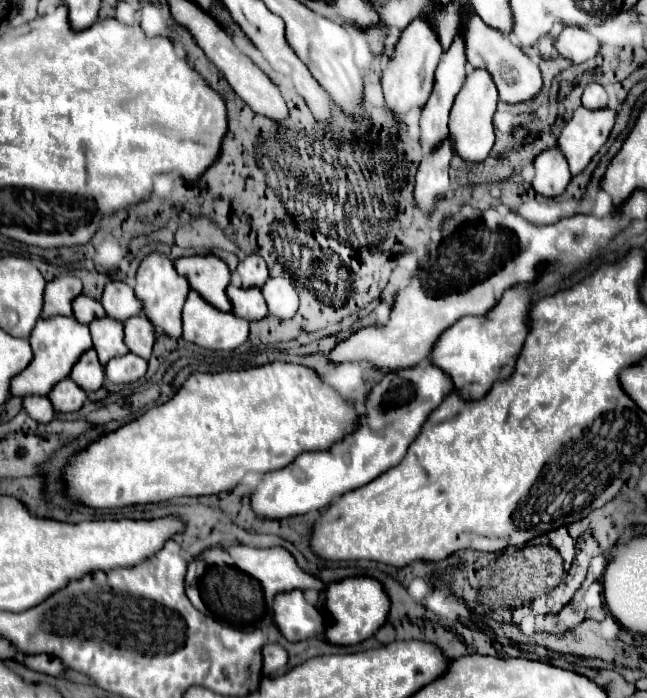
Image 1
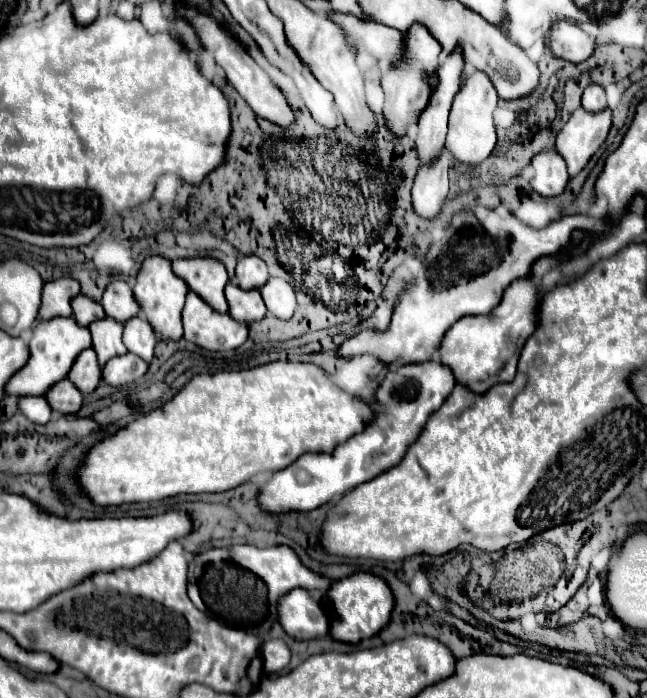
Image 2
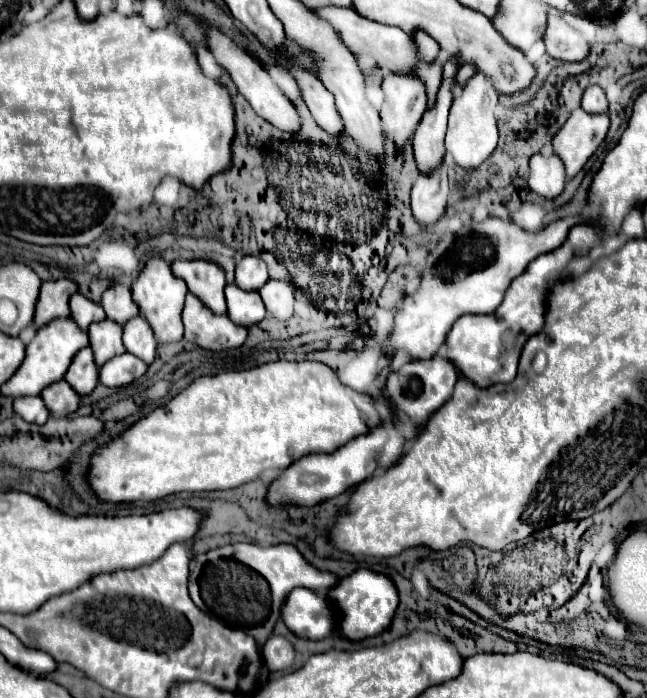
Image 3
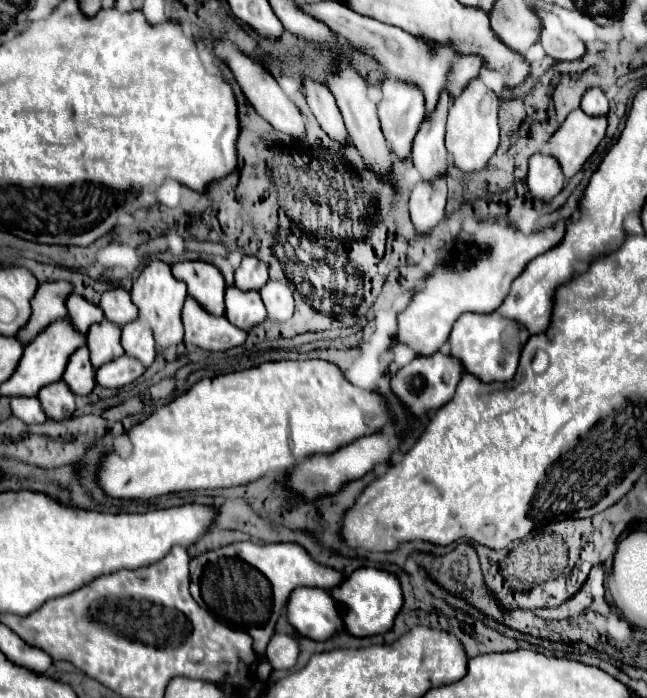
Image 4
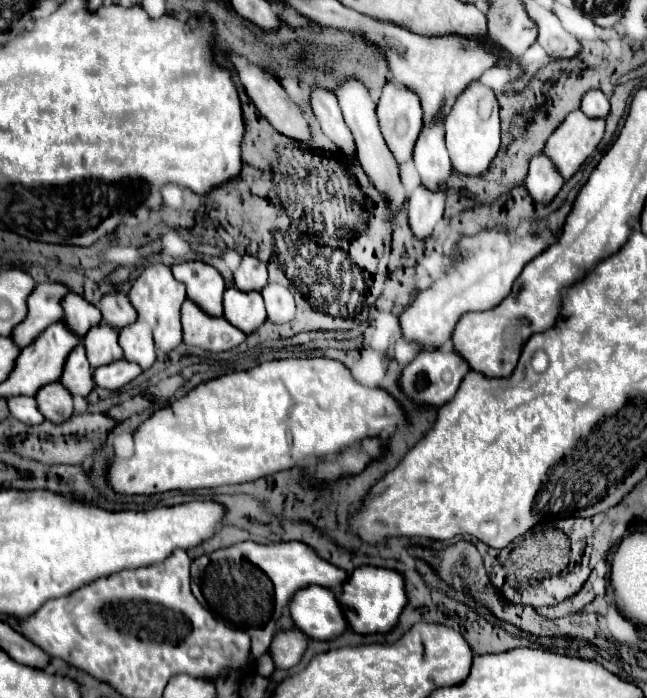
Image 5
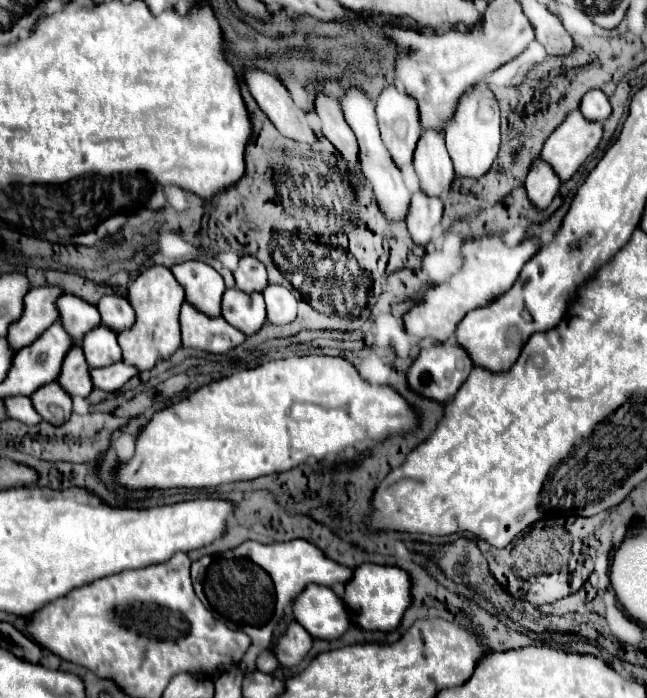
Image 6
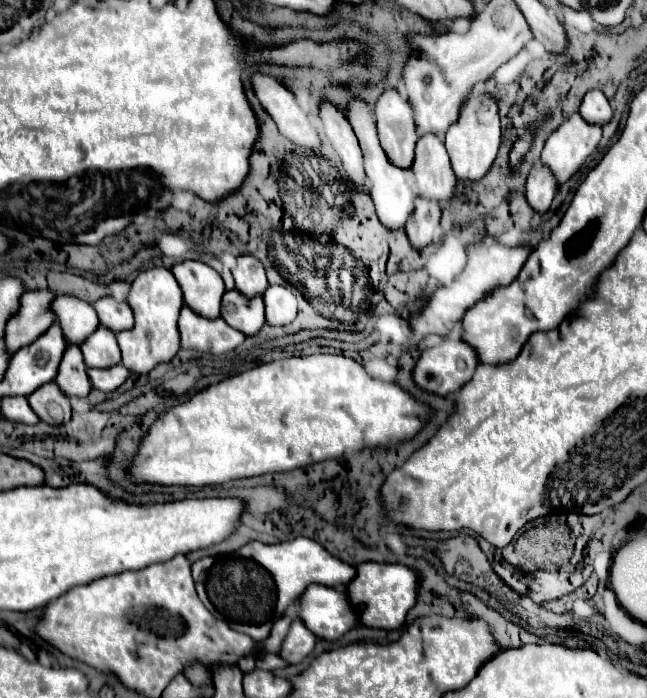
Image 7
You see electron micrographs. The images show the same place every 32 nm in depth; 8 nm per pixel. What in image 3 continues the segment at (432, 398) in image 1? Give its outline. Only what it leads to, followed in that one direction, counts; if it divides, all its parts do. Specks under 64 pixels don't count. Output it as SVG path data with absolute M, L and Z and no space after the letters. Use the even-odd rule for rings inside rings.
M436 354L428 360L412 360L396 372L390 372L386 384L386 398L392 400L398 418L384 420L382 426L374 428L366 436L358 436L338 448L332 454L310 454L286 468L276 480L270 484L268 502L270 504L296 504L296 506L314 506L322 500L336 498L344 490L354 484L364 482L374 474L378 466L390 468L396 458L404 452L404 444L418 434L418 428L428 420L436 408L452 398L454 384L458 382L458 368L446 360L444 356Z

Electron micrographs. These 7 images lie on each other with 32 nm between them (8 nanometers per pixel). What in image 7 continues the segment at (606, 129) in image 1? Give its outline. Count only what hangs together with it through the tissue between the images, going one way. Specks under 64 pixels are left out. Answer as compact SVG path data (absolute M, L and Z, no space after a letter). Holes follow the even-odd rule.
M572 114L552 136L542 150L542 166L548 166L558 186L562 186L596 150L602 138L602 128L588 124L580 114Z

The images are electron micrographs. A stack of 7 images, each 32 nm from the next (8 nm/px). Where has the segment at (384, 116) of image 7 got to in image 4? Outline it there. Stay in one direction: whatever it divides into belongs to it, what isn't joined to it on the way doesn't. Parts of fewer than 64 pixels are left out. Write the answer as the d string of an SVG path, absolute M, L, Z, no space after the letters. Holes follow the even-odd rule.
M386 78L386 82L382 84L382 102L378 106L378 118L382 124L382 132L386 142L390 144L390 150L396 154L398 160L408 160L410 158L410 150L416 138L416 132L420 130L420 124L424 120L424 98L422 92L412 86L412 84L404 84L404 82L396 82L392 78Z

